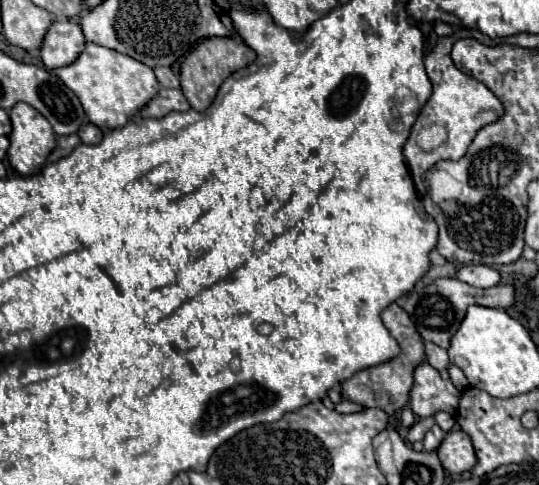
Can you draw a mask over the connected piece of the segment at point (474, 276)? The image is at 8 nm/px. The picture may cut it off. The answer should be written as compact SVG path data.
M484 264L462 266L456 272L456 278L470 284L470 286L476 286L476 288L492 288L500 282L500 274L494 268L484 266Z

